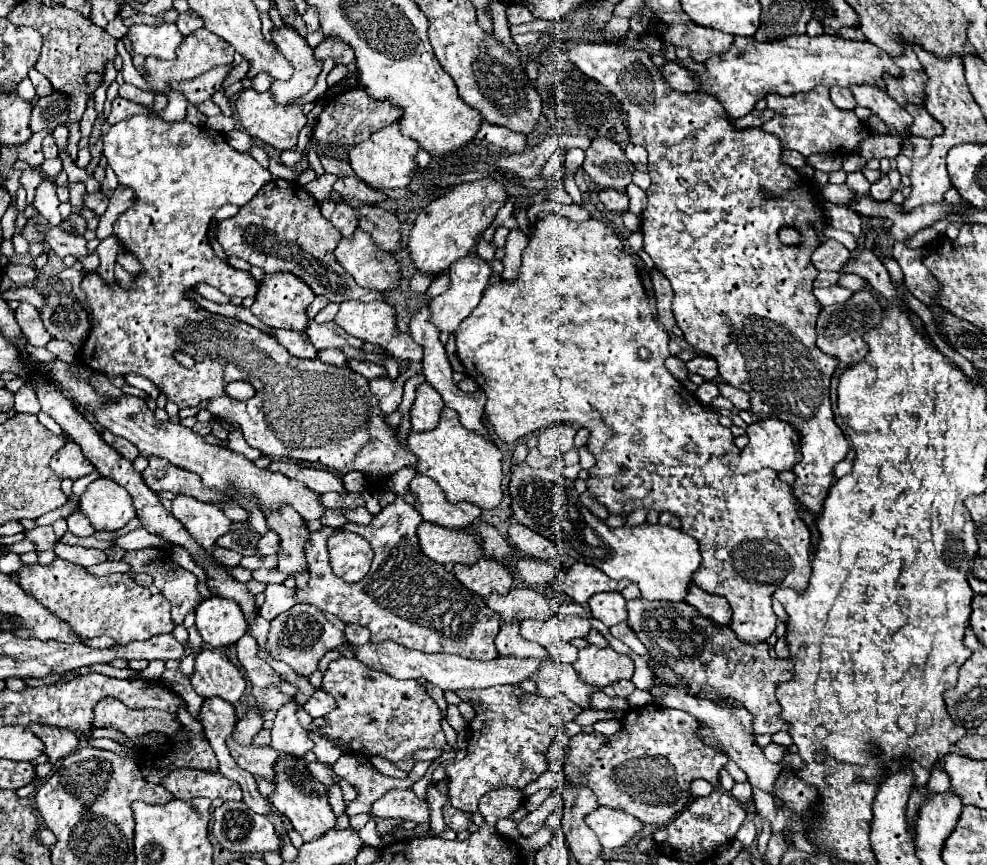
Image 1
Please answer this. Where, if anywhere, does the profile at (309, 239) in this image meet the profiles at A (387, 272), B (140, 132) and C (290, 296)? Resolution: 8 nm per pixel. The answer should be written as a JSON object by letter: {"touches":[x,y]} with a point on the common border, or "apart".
{"A":{"touches":[349,273]},"B":{"touches":[255,193]},"C":{"touches":[296,277]}}

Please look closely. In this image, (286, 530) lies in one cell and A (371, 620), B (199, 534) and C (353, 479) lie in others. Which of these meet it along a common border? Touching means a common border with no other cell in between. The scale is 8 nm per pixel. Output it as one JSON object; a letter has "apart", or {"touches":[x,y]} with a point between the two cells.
{"A":{"touches":[305,552]},"B":"apart","C":"apart"}

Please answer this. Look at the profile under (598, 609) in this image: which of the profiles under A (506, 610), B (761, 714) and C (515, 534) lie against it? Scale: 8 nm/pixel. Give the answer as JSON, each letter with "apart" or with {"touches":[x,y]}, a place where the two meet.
{"A":"apart","B":{"touches":[627,611]},"C":"apart"}

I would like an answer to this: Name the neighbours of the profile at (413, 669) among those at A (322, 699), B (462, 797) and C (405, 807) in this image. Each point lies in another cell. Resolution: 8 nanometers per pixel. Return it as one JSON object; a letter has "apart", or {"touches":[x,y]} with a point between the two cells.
{"A":"apart","B":{"touches":[486,687]},"C":"apart"}

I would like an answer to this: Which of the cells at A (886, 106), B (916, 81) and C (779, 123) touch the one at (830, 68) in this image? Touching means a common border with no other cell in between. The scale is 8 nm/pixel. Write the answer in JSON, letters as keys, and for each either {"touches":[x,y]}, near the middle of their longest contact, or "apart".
{"A":{"touches":[869,84]},"B":{"touches":[890,74]},"C":{"touches":[798,92]}}

